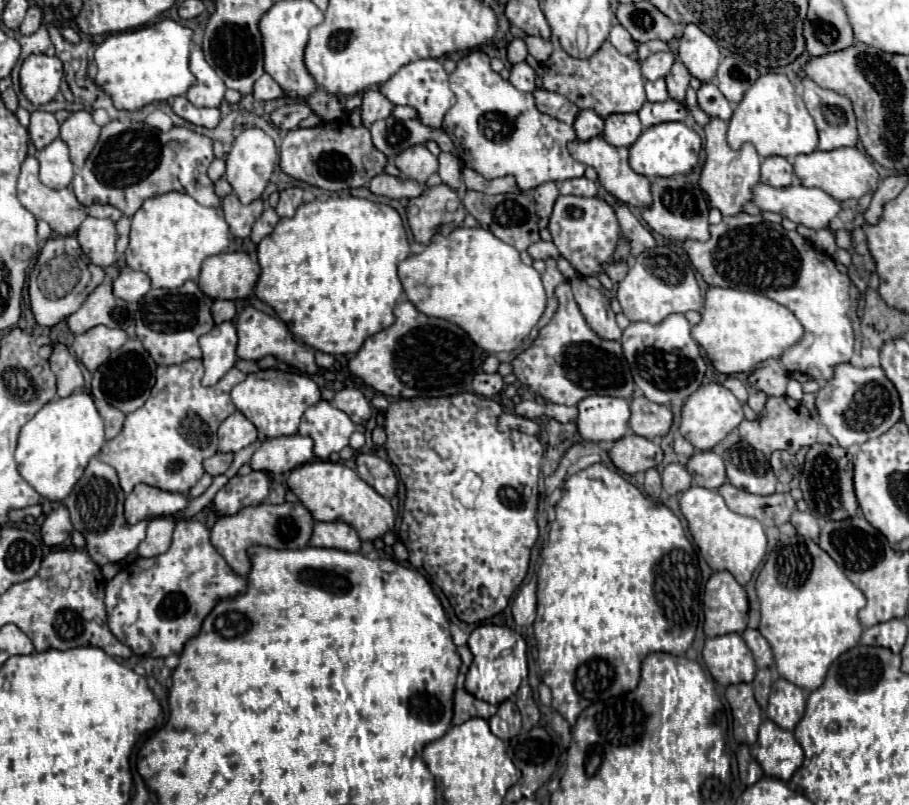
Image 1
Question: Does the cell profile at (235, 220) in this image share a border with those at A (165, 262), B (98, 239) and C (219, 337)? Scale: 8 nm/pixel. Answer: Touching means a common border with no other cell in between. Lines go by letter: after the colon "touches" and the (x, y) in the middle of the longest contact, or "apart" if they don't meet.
A: touches (226, 221)
B: apart
C: apart

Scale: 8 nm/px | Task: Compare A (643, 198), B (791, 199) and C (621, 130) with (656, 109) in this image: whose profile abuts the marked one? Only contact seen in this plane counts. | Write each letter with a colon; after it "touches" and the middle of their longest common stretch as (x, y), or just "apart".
A: apart
B: apart
C: touches (640, 120)

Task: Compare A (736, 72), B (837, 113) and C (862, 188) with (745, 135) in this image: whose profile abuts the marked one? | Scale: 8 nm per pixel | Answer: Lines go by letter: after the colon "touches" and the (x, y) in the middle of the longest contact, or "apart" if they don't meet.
A: touches (746, 91)
B: touches (812, 118)
C: touches (805, 153)

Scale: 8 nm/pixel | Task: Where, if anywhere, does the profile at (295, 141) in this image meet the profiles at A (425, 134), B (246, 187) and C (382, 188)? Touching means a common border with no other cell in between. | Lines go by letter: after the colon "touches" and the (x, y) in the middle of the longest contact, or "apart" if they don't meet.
A: touches (375, 147)
B: touches (277, 156)
C: touches (373, 177)

